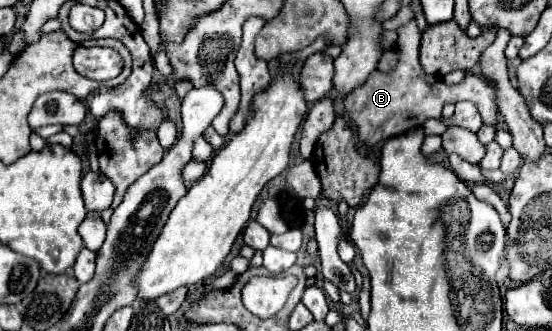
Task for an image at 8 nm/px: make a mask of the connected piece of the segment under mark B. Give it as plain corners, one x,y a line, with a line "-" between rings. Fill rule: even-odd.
411,19
407,25
399,27
399,63
391,75
385,73
371,73
367,81
345,97
345,109
353,123
357,125
357,135
363,143
375,145
381,139
389,139
391,135
405,133
409,129
419,127
425,119
441,117
441,109
445,103
457,101
473,101
479,109
497,109
495,105
495,89
493,85
477,75
467,75
461,85
445,85
441,79
423,73
419,65
419,41
421,31
417,29
415,21

